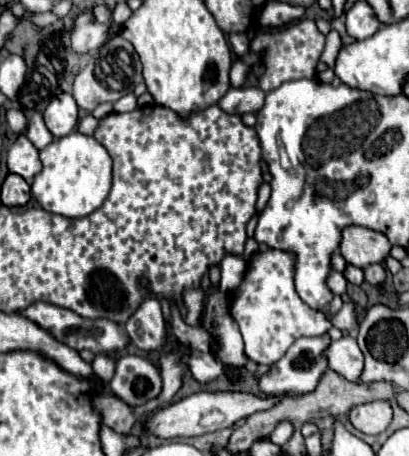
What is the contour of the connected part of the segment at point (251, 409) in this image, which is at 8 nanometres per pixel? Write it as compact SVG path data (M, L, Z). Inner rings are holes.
M195 392L179 402L173 402L165 408L159 408L153 418L149 418L147 428L159 438L181 438L181 436L201 436L207 432L223 430L235 426L239 420L249 418L257 410L269 410L279 404L283 398L255 396L251 392Z

